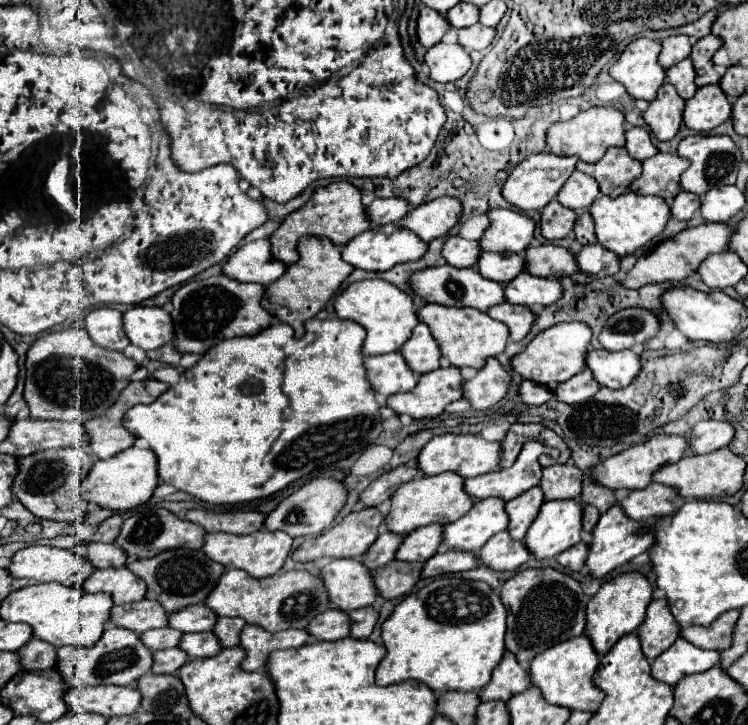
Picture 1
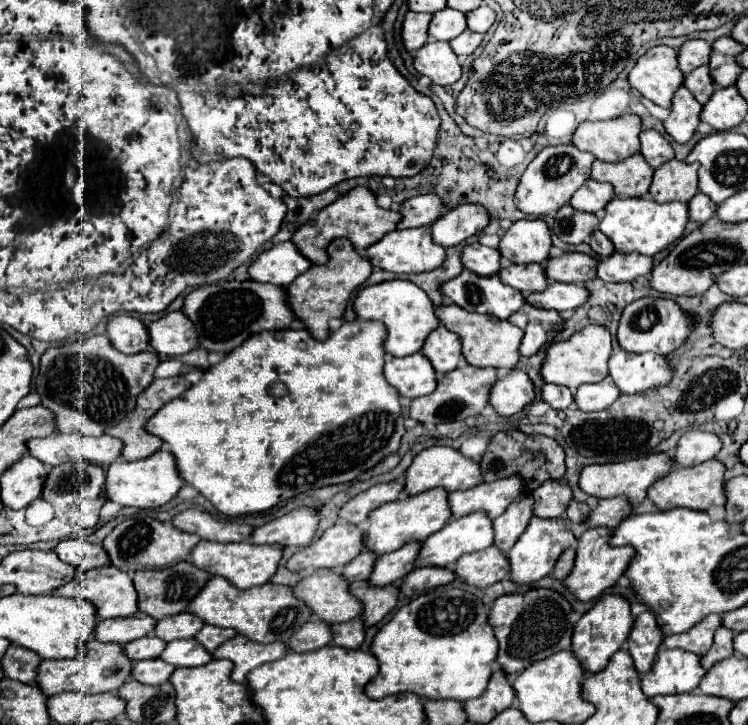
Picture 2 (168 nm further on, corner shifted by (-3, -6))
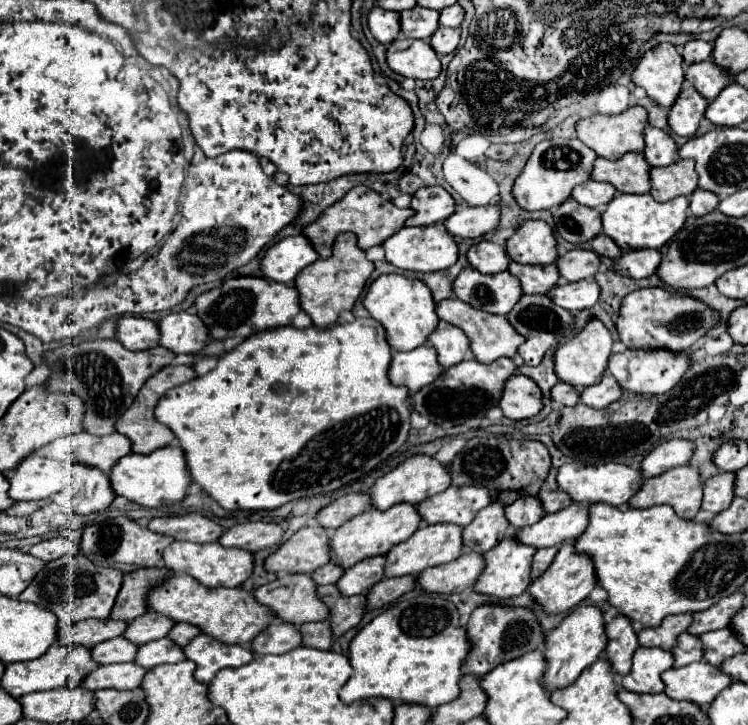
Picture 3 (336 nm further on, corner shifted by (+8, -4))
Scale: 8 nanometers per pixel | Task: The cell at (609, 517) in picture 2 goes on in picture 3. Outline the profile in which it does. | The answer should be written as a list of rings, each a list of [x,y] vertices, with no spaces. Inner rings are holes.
[[[571,504],[555,514],[545,514],[537,524],[515,530],[515,540],[533,548],[559,548],[561,544],[581,536],[587,522],[587,504]]]

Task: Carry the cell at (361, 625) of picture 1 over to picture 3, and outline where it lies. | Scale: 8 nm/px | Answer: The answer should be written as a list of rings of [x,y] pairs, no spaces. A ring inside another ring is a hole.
[[[327,620],[301,624],[299,632],[301,632],[301,638],[303,638],[303,646],[317,648],[317,650],[329,650],[331,648],[333,634],[331,634],[331,626],[329,626]]]

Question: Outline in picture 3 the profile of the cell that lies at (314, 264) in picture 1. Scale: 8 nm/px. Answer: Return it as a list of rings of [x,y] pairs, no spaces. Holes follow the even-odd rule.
[[[353,232],[339,234],[333,244],[333,256],[327,260],[319,258],[297,276],[295,286],[301,296],[301,308],[311,316],[317,328],[329,328],[333,322],[337,322],[341,312],[353,308],[373,270],[373,262],[369,262],[365,252],[357,246],[357,236]]]

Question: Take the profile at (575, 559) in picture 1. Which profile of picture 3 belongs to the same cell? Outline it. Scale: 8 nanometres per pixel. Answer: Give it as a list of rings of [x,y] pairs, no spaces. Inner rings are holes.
[[[541,548],[541,550],[537,550],[533,554],[533,562],[531,562],[531,578],[533,580],[537,576],[541,576],[549,568],[549,564],[555,558],[555,554],[557,554],[557,548]]]

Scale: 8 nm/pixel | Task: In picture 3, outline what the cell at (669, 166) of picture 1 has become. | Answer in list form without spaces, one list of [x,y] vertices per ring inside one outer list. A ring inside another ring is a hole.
[[[679,160],[665,168],[651,168],[651,196],[667,202],[677,196],[691,196],[697,188],[697,172],[693,160]]]

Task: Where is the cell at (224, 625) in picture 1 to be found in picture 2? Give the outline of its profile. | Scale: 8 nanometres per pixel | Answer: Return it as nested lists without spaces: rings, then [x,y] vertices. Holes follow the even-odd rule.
[[[204,624],[200,634],[196,634],[196,640],[212,654],[212,650],[216,650],[216,646],[224,644],[234,634],[236,634],[236,630],[232,630],[232,628],[216,628],[212,624]]]

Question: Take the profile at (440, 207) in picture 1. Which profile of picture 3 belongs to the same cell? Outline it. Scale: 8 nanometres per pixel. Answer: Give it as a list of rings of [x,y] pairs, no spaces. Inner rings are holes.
[[[475,206],[459,208],[445,220],[445,228],[455,238],[479,238],[499,226],[501,206]]]

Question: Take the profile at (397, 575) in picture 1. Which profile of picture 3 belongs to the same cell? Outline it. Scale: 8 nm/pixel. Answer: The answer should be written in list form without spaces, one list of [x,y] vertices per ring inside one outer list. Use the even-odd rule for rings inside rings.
[[[335,584],[319,586],[317,596],[329,606],[329,622],[333,628],[333,636],[343,636],[349,628],[357,626],[361,622],[361,616],[365,612],[365,596],[341,596]]]

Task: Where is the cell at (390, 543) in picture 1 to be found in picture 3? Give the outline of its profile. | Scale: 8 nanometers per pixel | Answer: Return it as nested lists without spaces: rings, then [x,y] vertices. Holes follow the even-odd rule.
[[[329,562],[329,564],[321,566],[321,568],[317,568],[317,570],[311,574],[311,578],[313,578],[313,582],[315,582],[317,586],[323,586],[323,584],[335,584],[335,582],[341,578],[341,574],[343,574],[343,568],[339,568],[337,564]]]

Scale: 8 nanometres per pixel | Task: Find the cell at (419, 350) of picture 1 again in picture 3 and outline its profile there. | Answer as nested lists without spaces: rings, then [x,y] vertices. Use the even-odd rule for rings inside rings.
[[[439,322],[437,330],[429,336],[429,344],[437,350],[443,368],[459,364],[469,354],[467,334],[449,322]]]

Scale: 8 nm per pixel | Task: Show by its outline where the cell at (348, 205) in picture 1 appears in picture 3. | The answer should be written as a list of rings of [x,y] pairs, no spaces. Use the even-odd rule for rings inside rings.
[[[357,186],[357,188],[349,190],[343,200],[339,200],[333,206],[329,206],[325,210],[325,214],[321,214],[321,218],[319,218],[319,234],[321,234],[321,238],[325,238],[325,242],[319,242],[319,252],[325,252],[323,256],[329,258],[333,242],[335,242],[335,236],[341,234],[341,232],[357,232],[361,250],[367,250],[371,246],[383,244],[389,236],[393,236],[395,232],[399,232],[405,226],[405,220],[409,216],[413,216],[411,208],[397,208],[391,200],[383,198],[375,190],[371,190],[367,186]]]

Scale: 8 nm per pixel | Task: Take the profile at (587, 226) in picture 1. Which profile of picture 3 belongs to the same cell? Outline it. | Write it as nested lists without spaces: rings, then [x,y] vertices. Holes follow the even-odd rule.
[[[599,234],[597,238],[593,238],[591,246],[599,256],[607,256],[611,260],[617,260],[623,254],[623,250],[617,248],[617,244],[613,244],[613,240],[609,240],[609,236],[605,236],[605,234]]]

